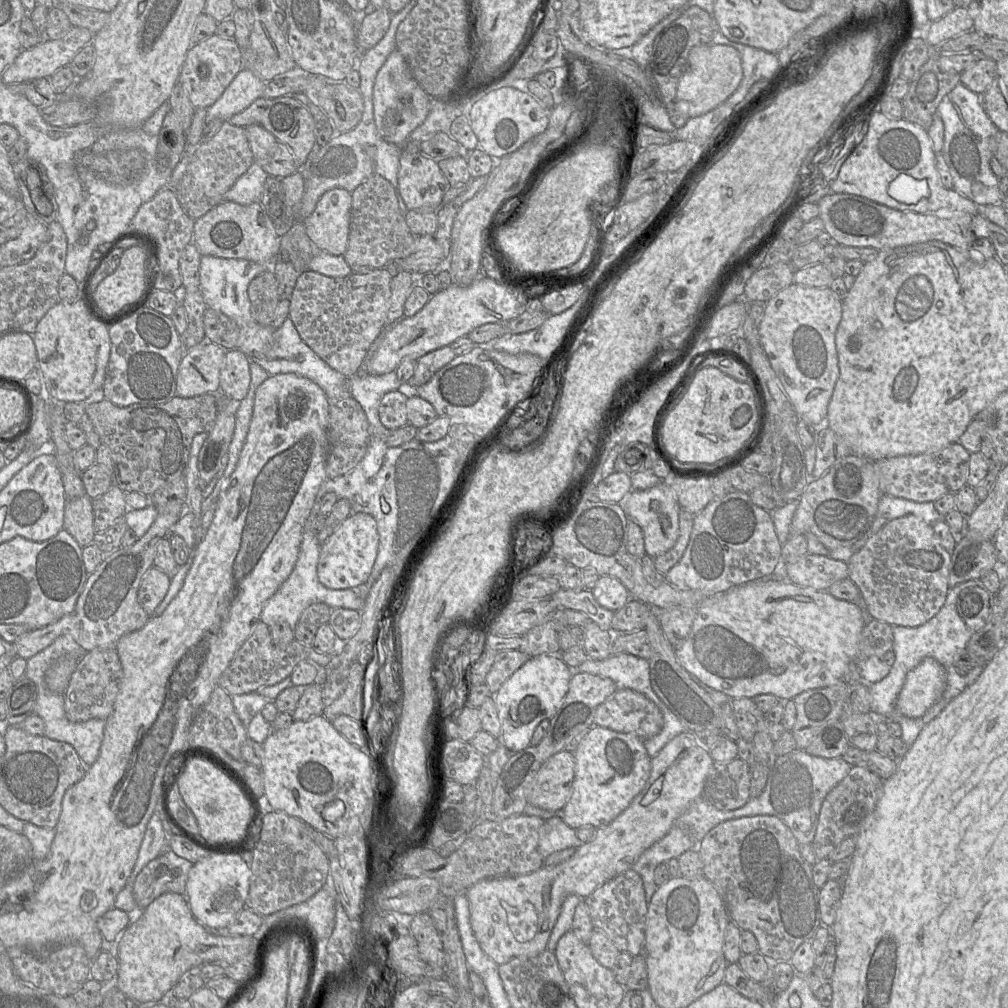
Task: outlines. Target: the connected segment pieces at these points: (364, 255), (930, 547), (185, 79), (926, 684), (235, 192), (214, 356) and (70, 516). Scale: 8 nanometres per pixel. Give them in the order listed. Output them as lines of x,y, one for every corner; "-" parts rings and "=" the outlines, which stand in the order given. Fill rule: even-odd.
375,175
352,192
347,249
343,257
350,268
369,266
383,268
390,262
407,257
414,250
416,235
406,223
392,184
=
909,514
889,521
850,558
849,578
859,588
869,618
891,626
918,627
933,618
946,601
951,557
952,554
941,545
933,526
=
216,34
198,44
192,44
182,65
178,83
184,88
195,109
207,109
223,94
242,69
242,49
234,38
=
926,657
908,672
895,709
905,717
920,718
942,696
945,687
944,667
933,657
=
254,161
249,169
240,176
226,192
224,200
249,205
260,202
264,184
269,175
=
208,340
187,350
177,372
176,396
190,398
220,392
225,354
226,350
=
88,495
67,500
64,509
64,526
82,547
93,543
95,536
92,500

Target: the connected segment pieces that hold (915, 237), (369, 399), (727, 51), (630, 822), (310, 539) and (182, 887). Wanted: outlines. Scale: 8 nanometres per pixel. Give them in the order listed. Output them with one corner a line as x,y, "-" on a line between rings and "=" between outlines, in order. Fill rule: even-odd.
833,193
823,197
818,203
819,217
825,231
838,245
852,247
873,247
877,250
890,250
896,247
922,243
931,240
941,241
961,251
980,251
986,259
995,257
995,248
987,238
978,238
971,229
972,215
938,218
914,211
901,211
873,202
867,198
849,194
=
395,370
382,375
354,374
348,378
351,397
357,402
362,402
368,414
370,426
374,426
374,437
379,437
379,440
386,442
389,430
380,422
378,407
386,393
398,390
401,386
=
714,43
691,48
687,69
677,84
678,110
689,118
707,113
724,102
737,89
742,77
741,57
735,48
=
684,731
670,740
658,755
651,758
649,779
631,804
609,825
597,828
595,838
590,842
581,843
570,859
555,866
543,866
526,875
484,879
469,888
465,894
469,900
471,927
484,953
501,965
515,957
534,957
544,951
565,898
575,894
585,899
596,888
631,869
641,854
662,839
675,820
696,799
702,797
705,781
713,765
714,760
709,751
697,741
695,734
-
681,753
684,753
684,756
678,759
=
304,532
298,558
291,574
263,607
260,620
266,625
270,626
276,621
285,621
294,630
302,612
317,602
323,602
331,608
342,607
362,611
365,598
361,598
358,591
354,589
330,589
319,581
317,565
320,548
321,543
317,539
317,534
=
172,850
151,860
134,883
137,906
146,909
156,898
167,892
185,895
188,875
193,865

